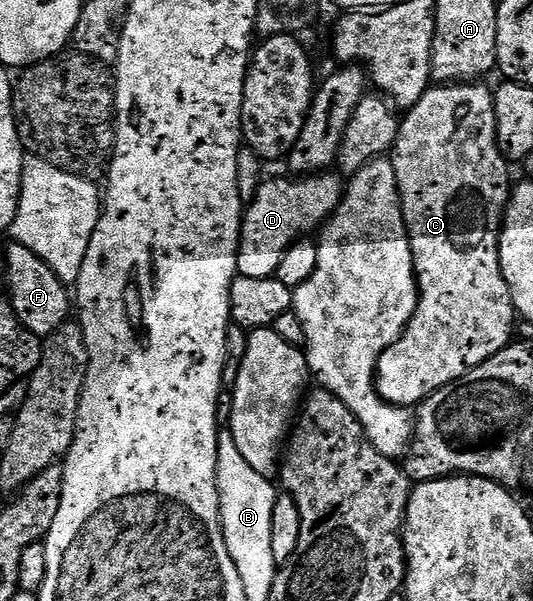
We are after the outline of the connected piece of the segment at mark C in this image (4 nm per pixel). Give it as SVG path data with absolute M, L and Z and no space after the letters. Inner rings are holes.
M468 82L450 86L431 86L427 93L418 100L412 108L402 117L399 125L399 136L395 139L391 164L397 174L399 197L403 203L403 217L407 223L407 236L411 240L411 253L415 259L415 279L419 288L419 304L415 307L413 318L407 324L406 330L399 335L397 342L381 354L375 367L375 388L379 397L392 406L418 406L426 397L432 396L437 390L455 383L467 373L481 366L489 358L512 343L511 323L517 320L514 304L507 283L503 278L503 271L499 262L499 233L503 226L503 214L507 210L509 199L509 184L507 188L507 168L509 161L503 157L497 142L495 129L495 98L492 89L486 88L483 82Z

